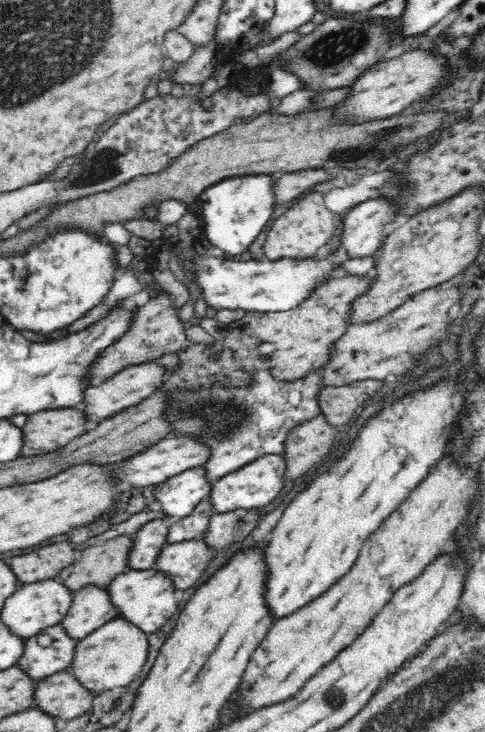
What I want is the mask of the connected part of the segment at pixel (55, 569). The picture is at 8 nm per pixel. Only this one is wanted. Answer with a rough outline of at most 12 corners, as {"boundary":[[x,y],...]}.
{"boundary":[[63,541],[6,563],[25,585],[53,579],[77,558]]}

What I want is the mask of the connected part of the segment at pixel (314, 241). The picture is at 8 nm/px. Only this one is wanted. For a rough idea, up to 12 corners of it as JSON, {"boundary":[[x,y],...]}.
{"boundary":[[312,191],[272,220],[268,260],[311,259],[339,216]]}

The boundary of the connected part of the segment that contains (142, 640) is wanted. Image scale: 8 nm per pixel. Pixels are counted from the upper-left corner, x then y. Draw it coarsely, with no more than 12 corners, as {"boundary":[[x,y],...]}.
{"boundary":[[112,620],[74,646],[65,670],[88,691],[128,686],[148,636]]}

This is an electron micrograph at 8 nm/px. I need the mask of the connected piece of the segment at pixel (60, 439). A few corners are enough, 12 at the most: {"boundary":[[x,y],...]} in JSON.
{"boundary":[[80,407],[27,417],[20,457],[66,446],[91,427]]}

